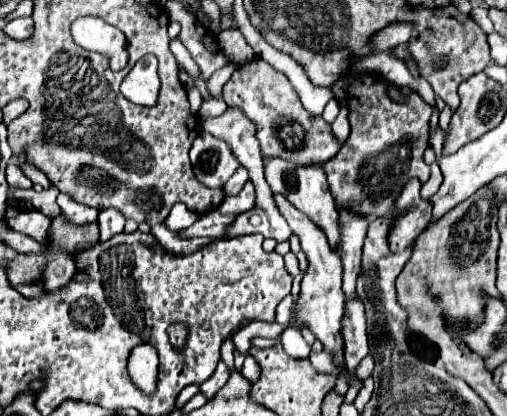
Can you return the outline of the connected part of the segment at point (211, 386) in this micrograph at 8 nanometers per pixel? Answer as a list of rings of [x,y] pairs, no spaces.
[[[220,359],[220,363],[218,363],[218,369],[212,373],[212,377],[202,385],[202,393],[206,395],[206,397],[212,397],[226,381],[228,381],[228,377],[230,377],[230,373],[232,373],[232,369]]]

